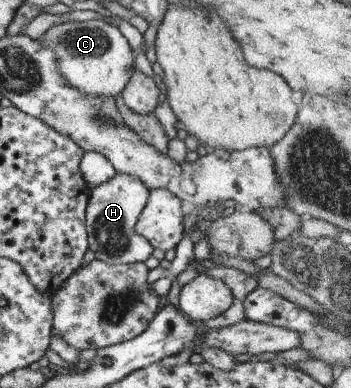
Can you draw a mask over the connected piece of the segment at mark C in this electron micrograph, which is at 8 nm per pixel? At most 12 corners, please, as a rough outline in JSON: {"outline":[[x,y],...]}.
{"outline":[[103,19],[63,22],[36,39],[67,86],[117,96],[135,52]]}

